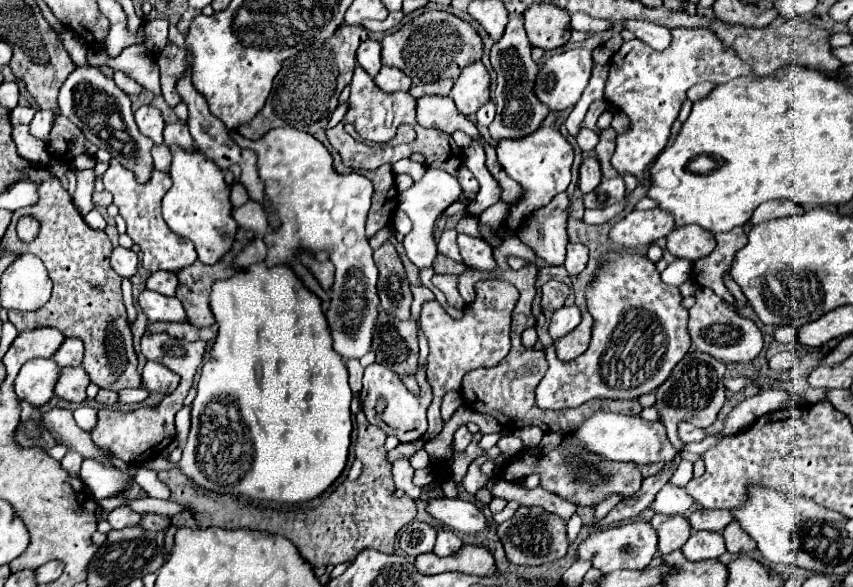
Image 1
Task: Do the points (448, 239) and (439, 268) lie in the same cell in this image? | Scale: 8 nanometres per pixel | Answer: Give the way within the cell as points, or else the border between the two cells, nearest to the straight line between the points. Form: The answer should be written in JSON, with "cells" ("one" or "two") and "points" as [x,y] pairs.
{"cells":"two","points":[[439,253],[457,262],[463,262]]}

